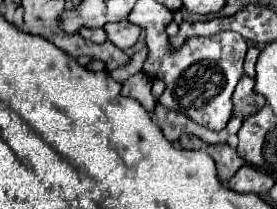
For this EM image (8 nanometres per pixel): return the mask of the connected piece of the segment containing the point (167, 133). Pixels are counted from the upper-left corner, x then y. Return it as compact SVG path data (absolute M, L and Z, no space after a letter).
M158 103L158 107L156 107L156 123L158 123L158 127L162 129L162 133L164 133L164 137L170 141L170 143L178 143L178 139L182 137L182 135L196 135L196 137L200 137L204 143L208 143L208 145L218 145L218 143L226 143L228 141L228 137L230 135L234 135L234 133L238 133L238 129L240 129L240 125L242 125L242 119L238 119L238 117L232 117L230 121L228 121L228 125L226 125L226 129L222 129L222 131L218 131L218 133L212 133L210 129L206 129L206 127L202 127L202 125L198 125L198 123L194 123L194 121L190 121L186 115L180 115L180 113L176 113L176 111L170 111L170 109L166 109L166 107L162 107L160 103Z

